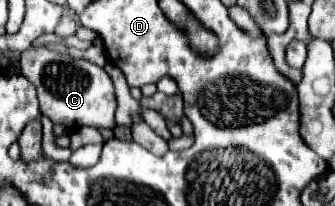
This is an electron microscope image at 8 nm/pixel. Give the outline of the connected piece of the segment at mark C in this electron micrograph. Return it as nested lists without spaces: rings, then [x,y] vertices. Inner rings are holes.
[[[30,48],[20,56],[22,76],[26,76],[38,90],[40,112],[48,116],[54,124],[62,124],[66,128],[78,126],[94,126],[94,128],[116,128],[114,110],[116,110],[116,96],[110,76],[104,68],[76,60],[70,54],[58,54],[54,50]]]

